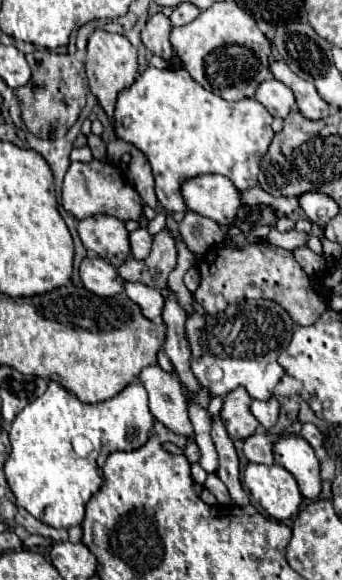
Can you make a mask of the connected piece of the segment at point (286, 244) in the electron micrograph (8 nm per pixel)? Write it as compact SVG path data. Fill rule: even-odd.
M273 227L271 233L269 233L269 237L267 237L267 241L269 241L271 245L277 245L277 247L283 247L283 249L293 251L295 247L305 245L307 233L299 233L299 231L295 231L295 229L289 231L289 233L279 233L279 231Z

